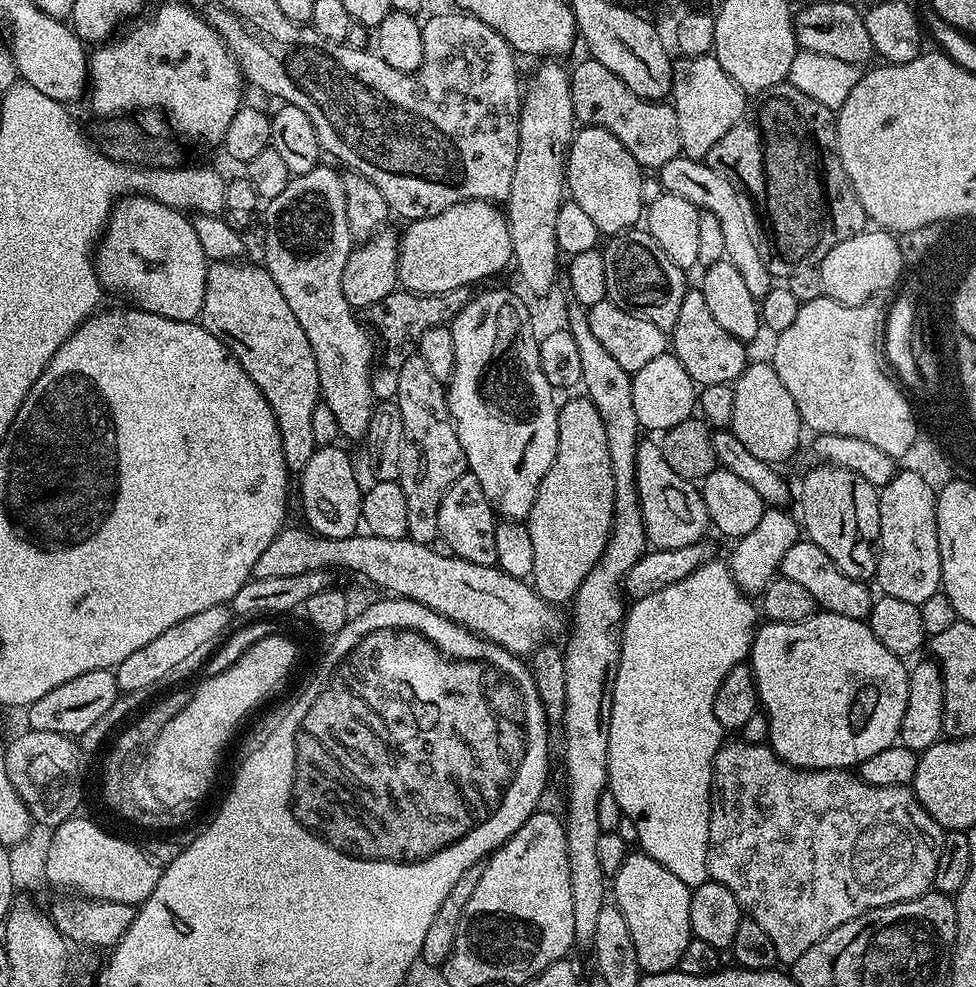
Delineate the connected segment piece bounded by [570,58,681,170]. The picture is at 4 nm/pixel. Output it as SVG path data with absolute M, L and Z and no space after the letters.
M591 58L570 72L570 90L572 91L572 114L581 125L605 128L634 154L641 169L659 170L667 160L681 155L678 138L678 118L671 103L659 100L647 100L622 82L618 74L610 74L602 62Z

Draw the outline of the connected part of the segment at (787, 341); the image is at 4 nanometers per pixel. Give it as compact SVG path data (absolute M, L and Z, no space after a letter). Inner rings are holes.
M823 295L814 302L801 304L798 318L794 318L794 323L775 337L770 363L778 378L782 378L782 386L790 390L790 398L794 398L794 406L798 406L801 421L807 427L809 424L813 433L866 438L866 442L878 446L878 450L886 450L886 454L893 458L903 458L917 438L918 416L905 389L886 367L882 355L886 308L876 303L880 302L839 304Z

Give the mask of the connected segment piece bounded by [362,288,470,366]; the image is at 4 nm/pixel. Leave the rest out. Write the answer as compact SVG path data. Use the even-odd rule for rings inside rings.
M455 288L453 292L439 294L397 290L386 294L386 298L368 305L363 309L362 316L378 344L378 339L380 339L380 344L384 347L389 362L392 366L399 366L406 357L417 351L421 334L431 328L447 325L468 305L469 299L468 288Z

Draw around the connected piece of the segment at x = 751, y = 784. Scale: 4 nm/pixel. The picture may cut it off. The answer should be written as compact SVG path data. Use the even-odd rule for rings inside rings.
M736 738L733 744L731 742L725 743L716 751L716 757L712 763L712 817L710 818L710 842L708 843L708 875L722 886L726 886L726 890L730 890L730 894L734 894L734 898L740 903L741 913L747 919L758 922L758 926L762 926L762 930L766 930L766 934L770 934L770 942L774 942L776 958L781 965L791 966L795 960L802 958L802 954L806 954L806 950L810 950L810 946L814 946L814 942L826 938L826 934L830 934L830 930L838 930L838 926L842 926L846 922L850 922L875 908L885 908L891 904L913 900L922 895L923 892L929 891L934 882L934 874L938 870L938 858L942 854L944 834L945 829L941 828L938 822L934 822L934 818L930 818L930 814L926 814L926 810L920 805L916 795L912 793L911 787L870 786L865 780L860 779L855 771L843 768L796 768L793 764L787 764L785 760L780 760L776 757L776 753L772 751L767 743L747 744L742 738Z

